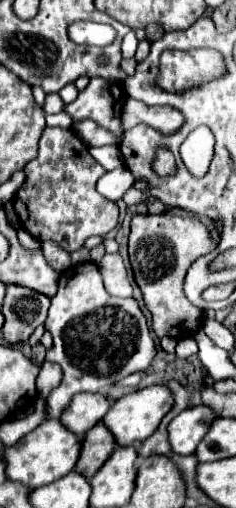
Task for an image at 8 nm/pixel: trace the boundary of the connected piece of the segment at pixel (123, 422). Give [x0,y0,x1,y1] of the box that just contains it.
[101,386,173,446]

